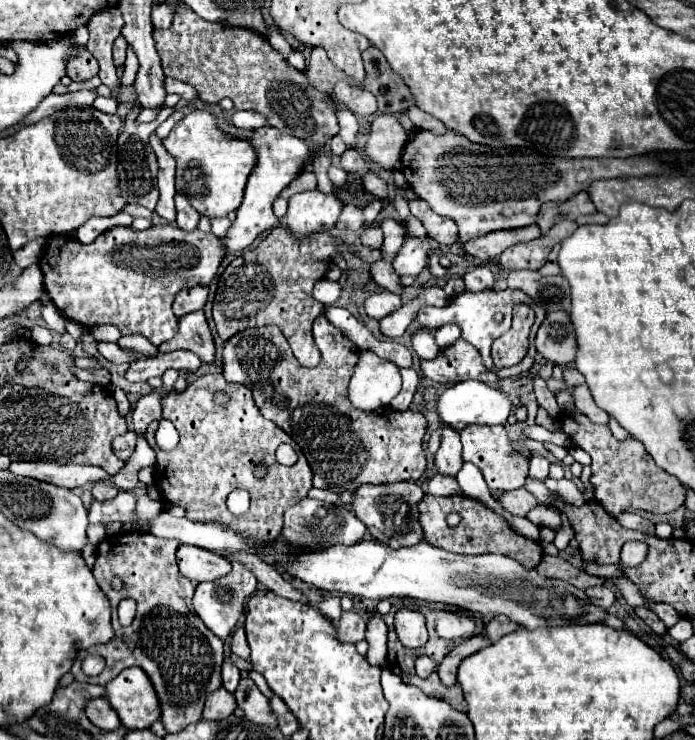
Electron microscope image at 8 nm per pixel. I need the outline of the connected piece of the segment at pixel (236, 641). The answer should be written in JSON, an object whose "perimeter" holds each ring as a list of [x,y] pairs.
{"perimeter":[[[238,627],[234,633],[232,633],[232,653],[240,655],[242,659],[248,659],[250,657],[250,647],[244,633],[244,627]]]}

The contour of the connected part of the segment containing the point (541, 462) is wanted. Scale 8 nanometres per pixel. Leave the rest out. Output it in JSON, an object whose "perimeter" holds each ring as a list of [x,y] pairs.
{"perimeter":[[[532,455],[530,457],[530,477],[544,481],[548,477],[548,461],[542,455]]]}

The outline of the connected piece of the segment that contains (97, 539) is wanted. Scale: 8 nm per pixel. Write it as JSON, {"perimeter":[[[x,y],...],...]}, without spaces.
{"perimeter":[[[96,524],[96,526],[88,527],[88,539],[89,543],[93,546],[97,546],[102,540],[105,539],[106,529],[102,524]]]}

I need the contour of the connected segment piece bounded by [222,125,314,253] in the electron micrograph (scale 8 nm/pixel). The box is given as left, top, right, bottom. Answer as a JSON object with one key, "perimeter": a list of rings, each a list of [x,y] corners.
{"perimeter":[[[268,125],[254,129],[252,137],[248,137],[248,141],[250,141],[250,145],[254,145],[254,151],[256,151],[256,165],[248,177],[244,199],[242,199],[242,205],[238,207],[238,217],[232,223],[228,235],[222,239],[222,243],[226,245],[226,253],[236,253],[236,251],[252,245],[252,241],[260,233],[276,227],[278,219],[272,213],[274,199],[280,195],[282,189],[286,189],[290,185],[292,179],[296,179],[304,171],[304,163],[314,155],[304,139],[282,133]]]}

